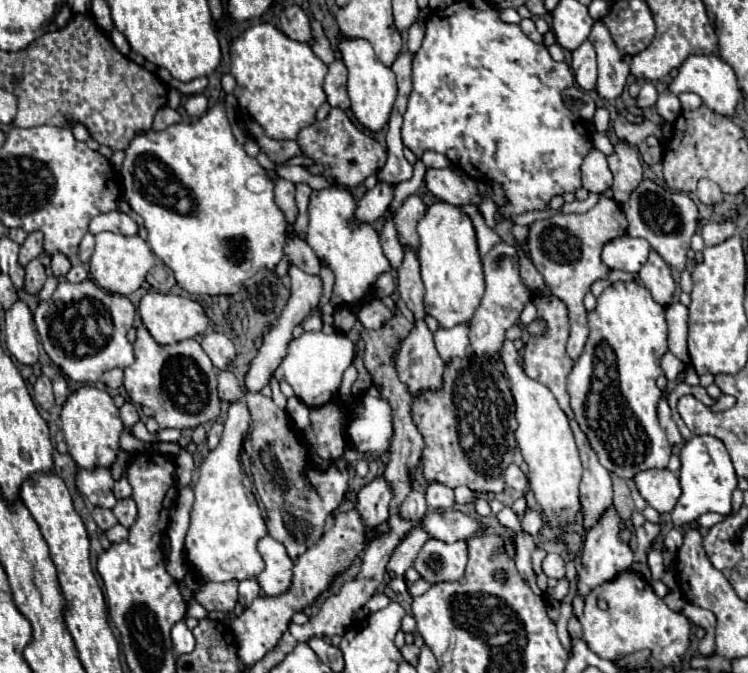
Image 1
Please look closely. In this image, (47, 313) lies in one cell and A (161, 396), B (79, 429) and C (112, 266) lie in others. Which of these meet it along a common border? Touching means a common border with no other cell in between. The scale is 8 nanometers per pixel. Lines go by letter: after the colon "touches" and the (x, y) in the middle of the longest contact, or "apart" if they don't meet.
A: touches (134, 357)
B: touches (87, 383)
C: touches (106, 289)

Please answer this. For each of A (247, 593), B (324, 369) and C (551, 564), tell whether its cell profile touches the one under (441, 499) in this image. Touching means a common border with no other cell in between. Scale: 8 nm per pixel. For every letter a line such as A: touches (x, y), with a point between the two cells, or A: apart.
A: apart
B: apart
C: apart

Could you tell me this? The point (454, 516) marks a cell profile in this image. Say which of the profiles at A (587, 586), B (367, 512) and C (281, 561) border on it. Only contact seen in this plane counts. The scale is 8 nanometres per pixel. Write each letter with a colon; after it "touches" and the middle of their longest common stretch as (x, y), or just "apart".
A: apart
B: apart
C: apart

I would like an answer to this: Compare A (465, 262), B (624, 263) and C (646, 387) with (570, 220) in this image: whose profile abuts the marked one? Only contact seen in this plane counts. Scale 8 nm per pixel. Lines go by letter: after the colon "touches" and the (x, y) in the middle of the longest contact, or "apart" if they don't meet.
A: apart
B: touches (603, 246)
C: touches (587, 336)

